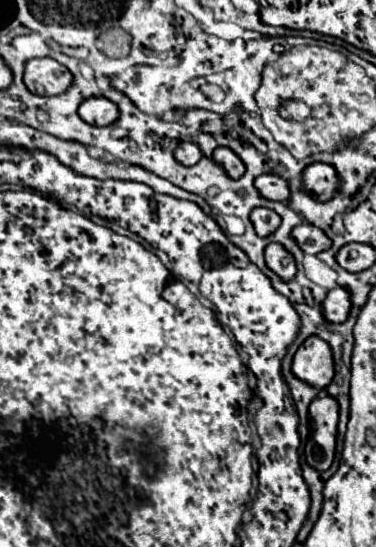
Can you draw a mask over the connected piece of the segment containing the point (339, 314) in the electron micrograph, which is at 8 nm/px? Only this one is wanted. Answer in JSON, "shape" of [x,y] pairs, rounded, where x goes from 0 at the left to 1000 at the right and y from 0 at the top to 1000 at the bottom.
{"shape":[[[891,525],[859,550],[864,583],[880,590],[912,590],[934,569],[934,536],[918,525]]]}

